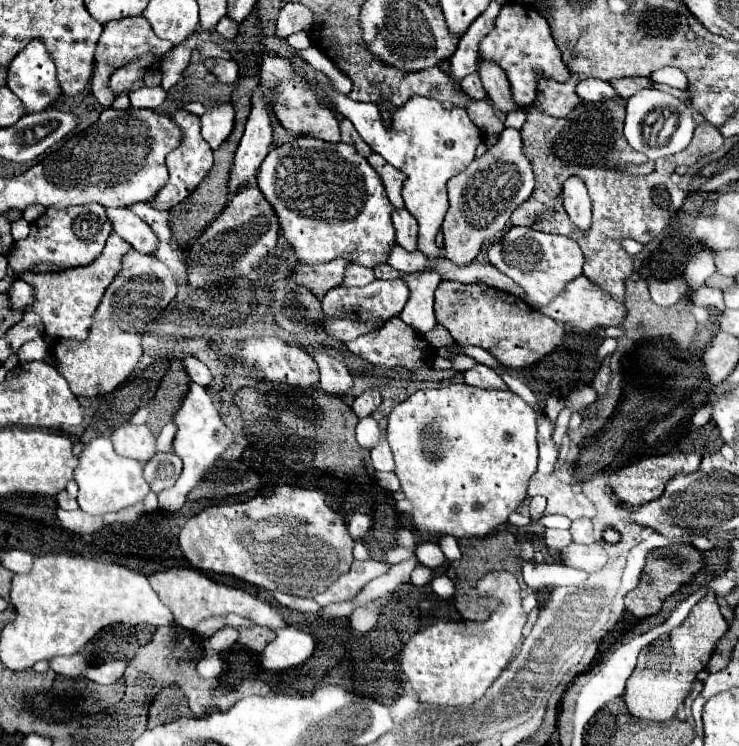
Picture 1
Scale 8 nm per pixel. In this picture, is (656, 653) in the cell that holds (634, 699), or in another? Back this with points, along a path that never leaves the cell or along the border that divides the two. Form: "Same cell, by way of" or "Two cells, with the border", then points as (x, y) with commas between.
Same cell, by way of (650, 674)

